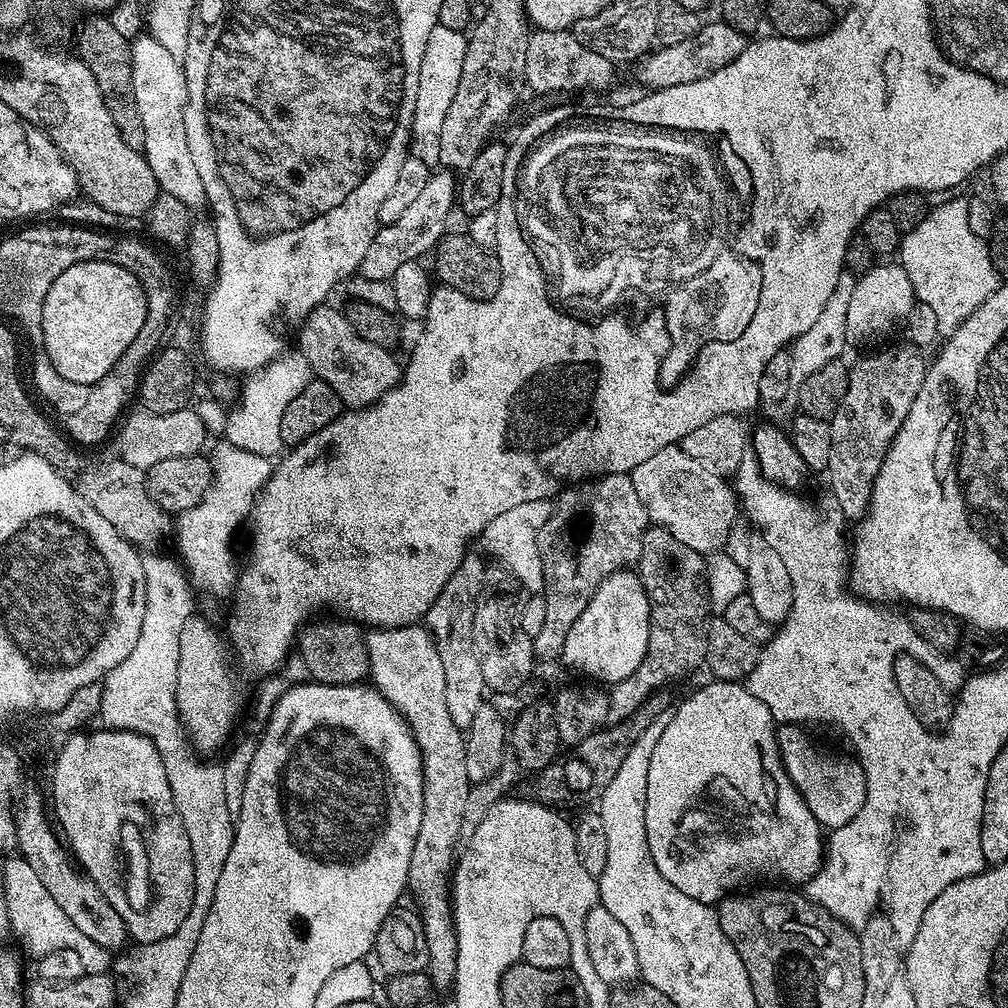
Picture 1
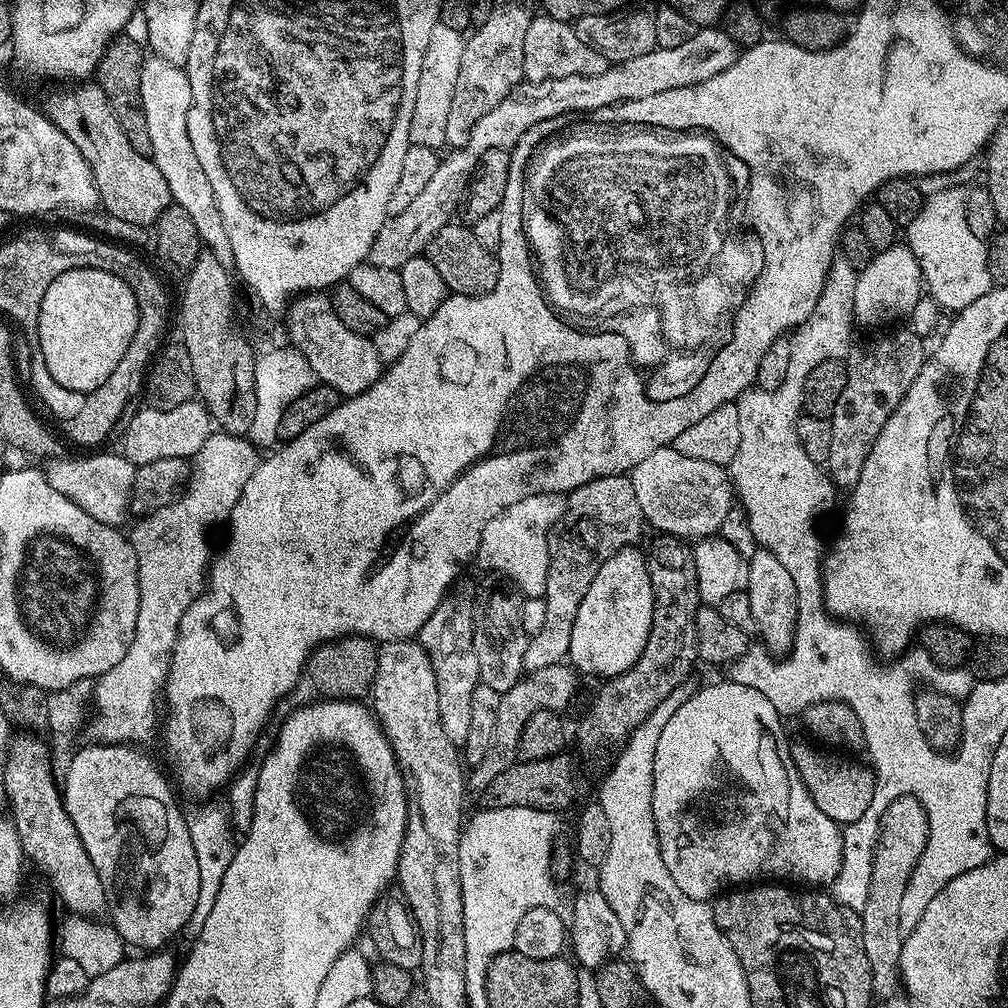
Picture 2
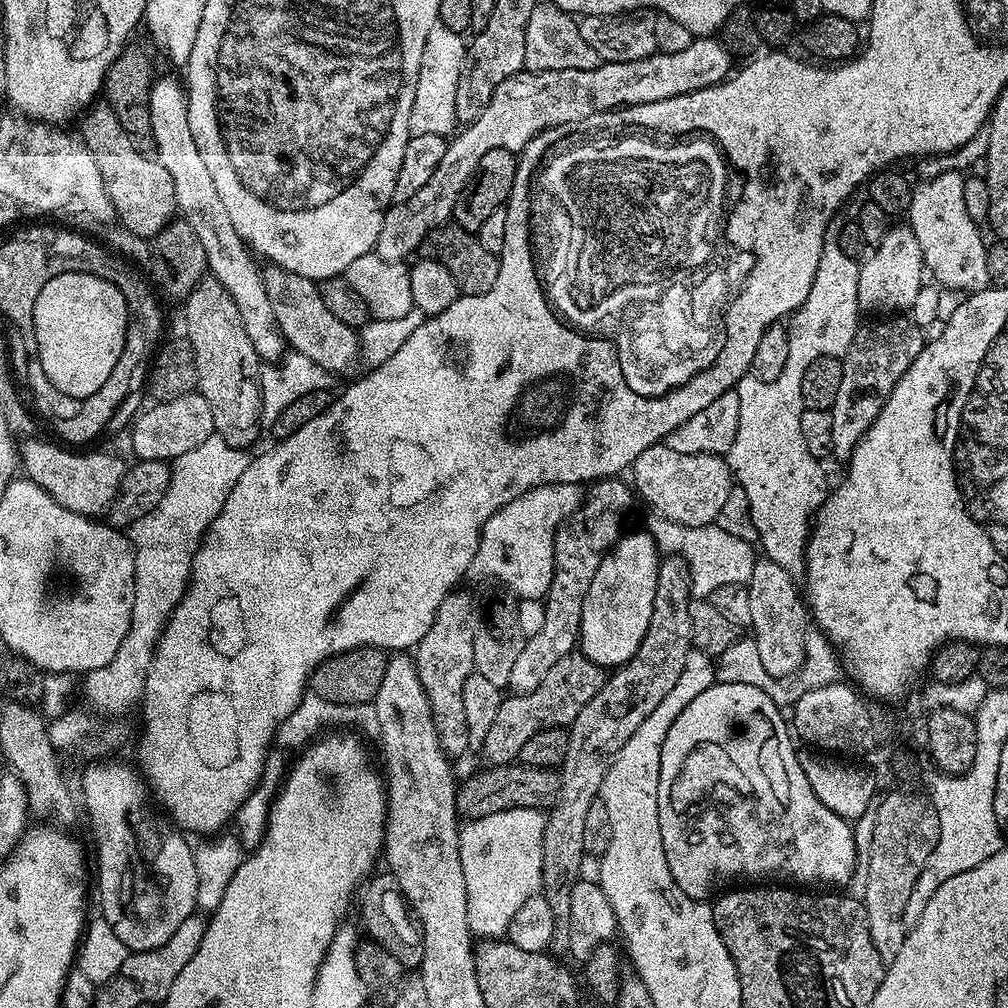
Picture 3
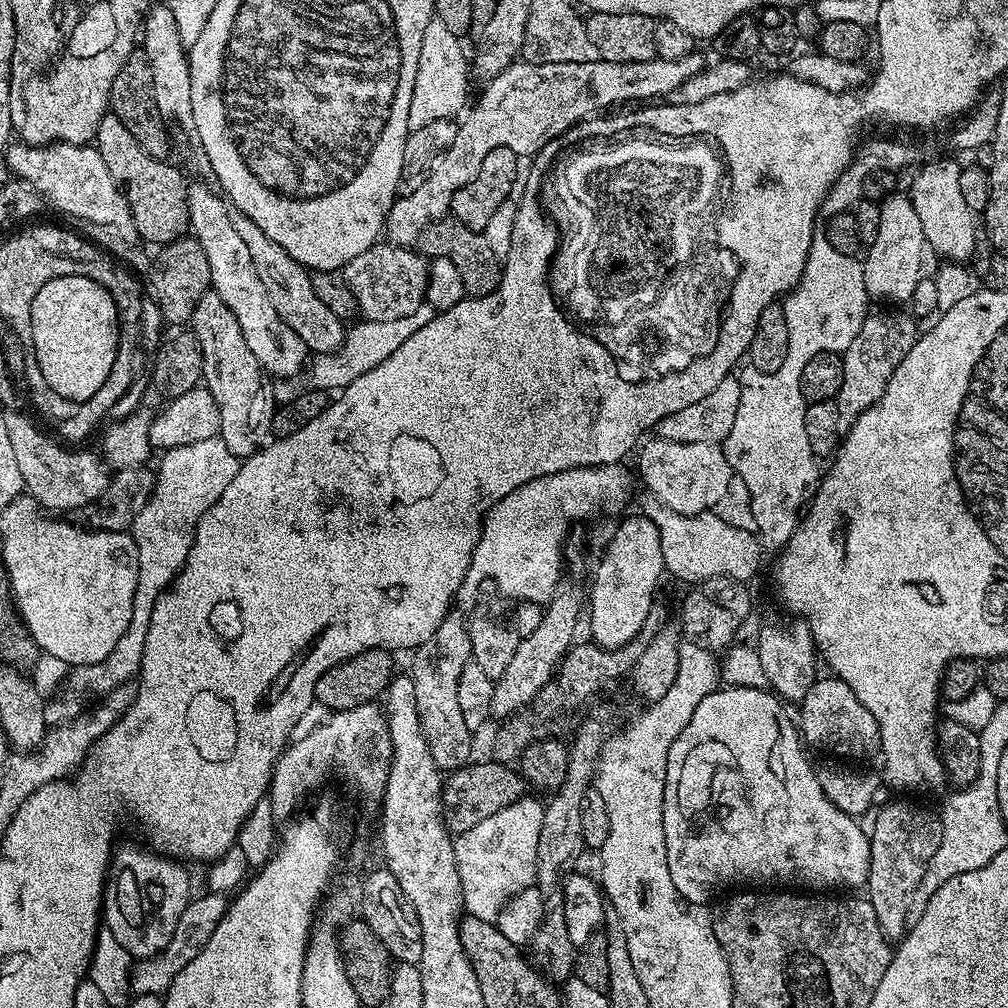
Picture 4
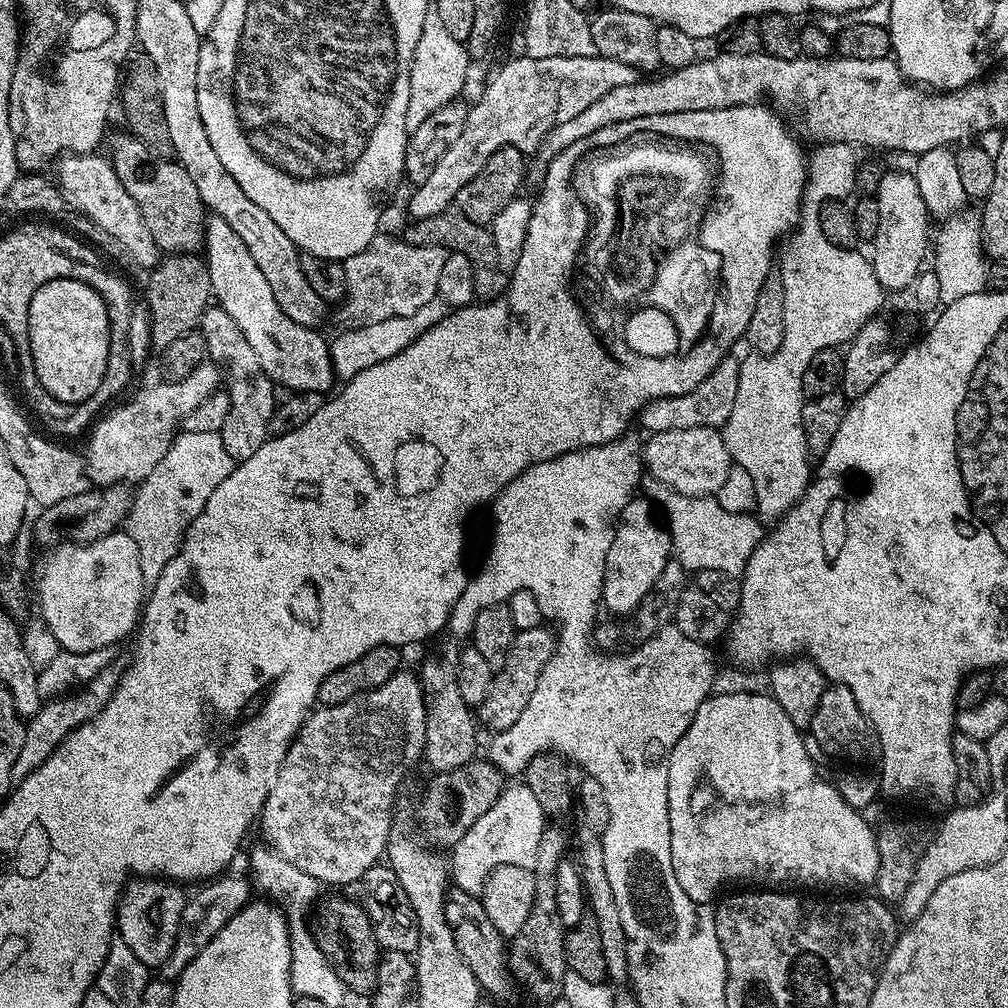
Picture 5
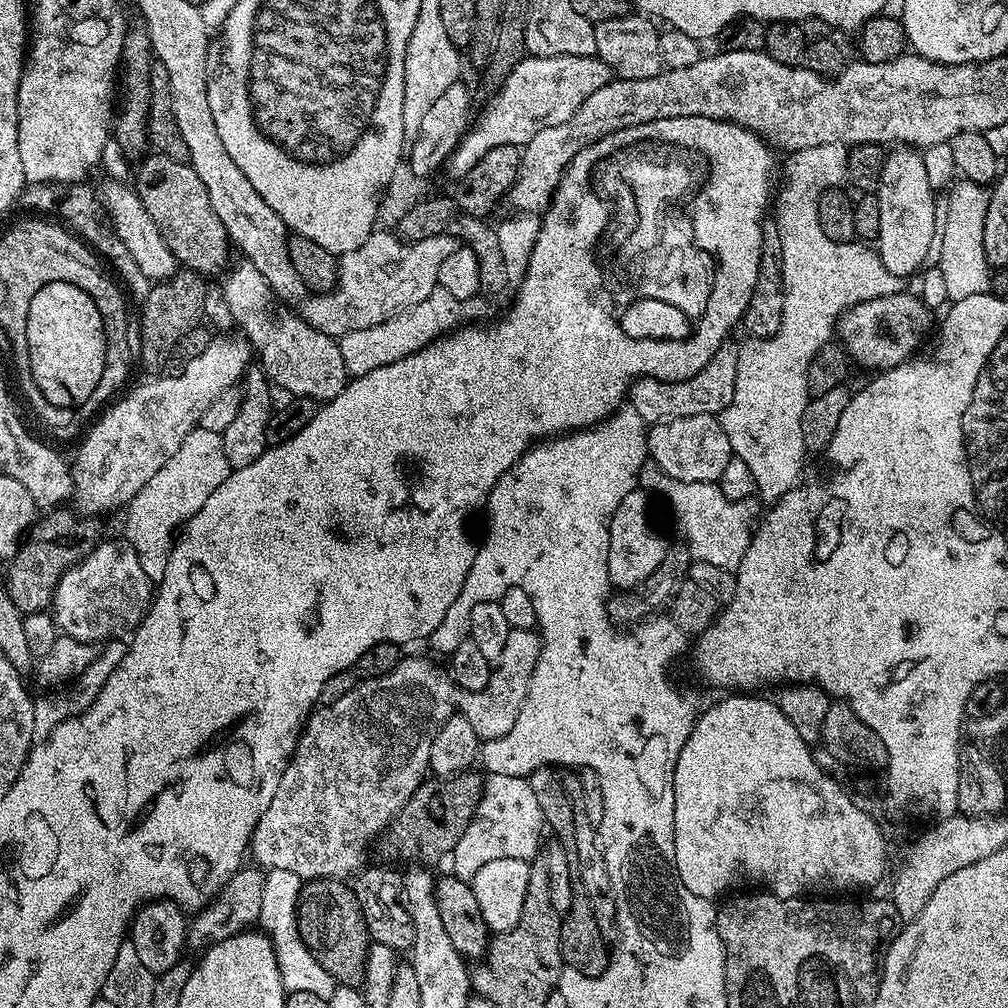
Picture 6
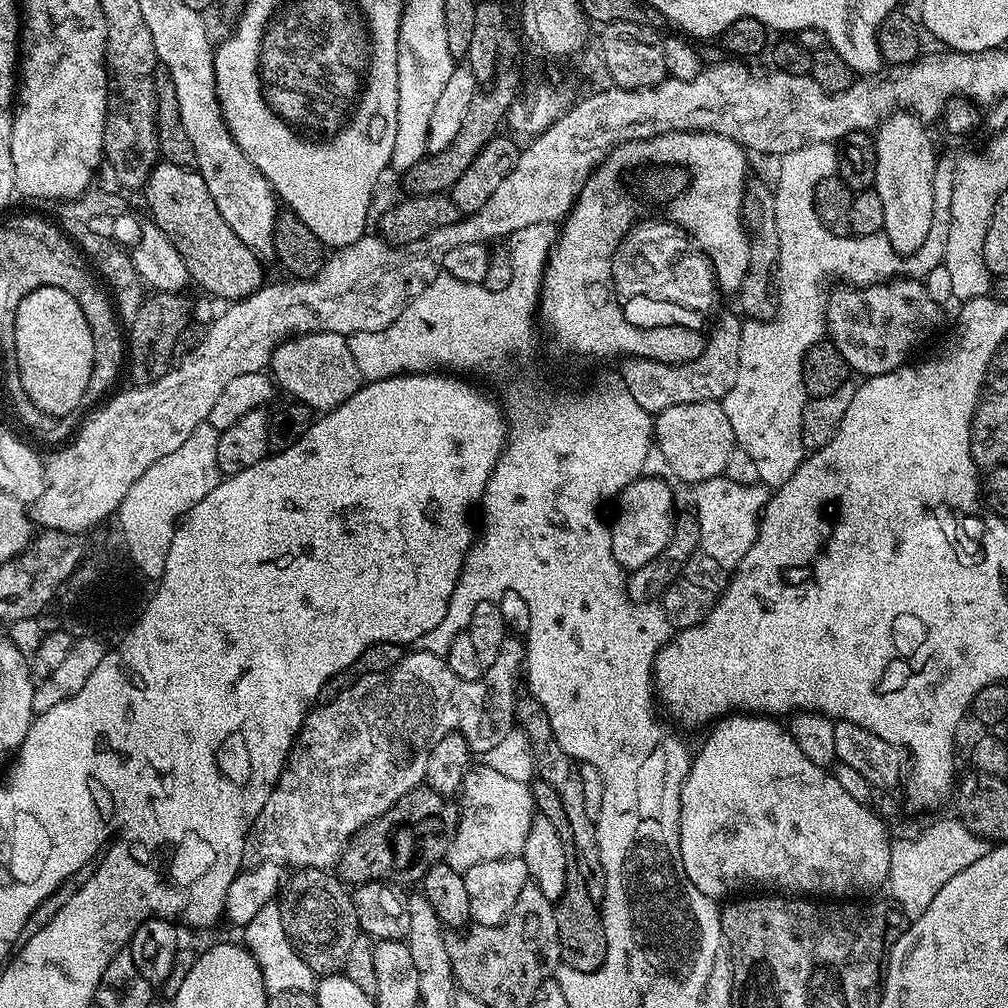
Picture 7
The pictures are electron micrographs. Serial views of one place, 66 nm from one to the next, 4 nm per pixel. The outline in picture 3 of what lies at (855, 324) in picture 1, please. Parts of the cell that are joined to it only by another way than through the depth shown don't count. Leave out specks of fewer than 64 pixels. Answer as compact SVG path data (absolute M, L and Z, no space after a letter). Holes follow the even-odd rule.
M896 223L889 227L886 238L882 238L882 242L875 245L873 252L876 253L872 257L869 255L860 264L858 302L865 313L907 313L908 307L914 302L914 297L918 295L918 290L925 283L926 269L922 258L922 246L918 246L918 238L914 238L914 230L908 227L907 223Z

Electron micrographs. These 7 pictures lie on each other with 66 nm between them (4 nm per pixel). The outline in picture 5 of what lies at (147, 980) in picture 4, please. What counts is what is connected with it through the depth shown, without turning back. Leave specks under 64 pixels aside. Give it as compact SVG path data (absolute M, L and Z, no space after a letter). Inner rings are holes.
M231 874L221 875L219 878L205 883L201 888L204 889L193 900L191 897L185 903L180 919L180 929L174 942L174 950L166 958L166 962L159 965L159 975L165 980L172 982L179 978L182 970L186 970L186 966L190 966L190 962L194 962L194 958L198 958L198 954L208 945L210 938L214 938L218 934L218 930L222 930L236 914L250 903L253 899L252 892L254 893L253 885L244 876Z

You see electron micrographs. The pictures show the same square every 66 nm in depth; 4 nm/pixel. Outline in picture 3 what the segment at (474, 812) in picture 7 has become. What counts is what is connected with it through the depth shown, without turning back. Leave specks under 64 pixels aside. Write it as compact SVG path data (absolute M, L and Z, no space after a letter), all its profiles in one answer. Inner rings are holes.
M515 808L486 814L486 818L469 820L461 827L460 857L466 878L468 925L473 937L503 937L522 902L541 891L545 819L541 809Z

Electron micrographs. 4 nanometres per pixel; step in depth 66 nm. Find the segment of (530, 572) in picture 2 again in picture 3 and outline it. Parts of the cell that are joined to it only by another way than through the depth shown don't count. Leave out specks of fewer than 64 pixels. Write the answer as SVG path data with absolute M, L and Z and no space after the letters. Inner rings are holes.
M547 484L531 488L526 494L514 498L502 510L498 510L480 530L480 541L476 557L472 563L474 572L480 576L493 576L506 587L512 588L511 595L520 600L543 600L548 595L548 587L554 574L554 538L556 529L580 507L582 488L579 484Z

